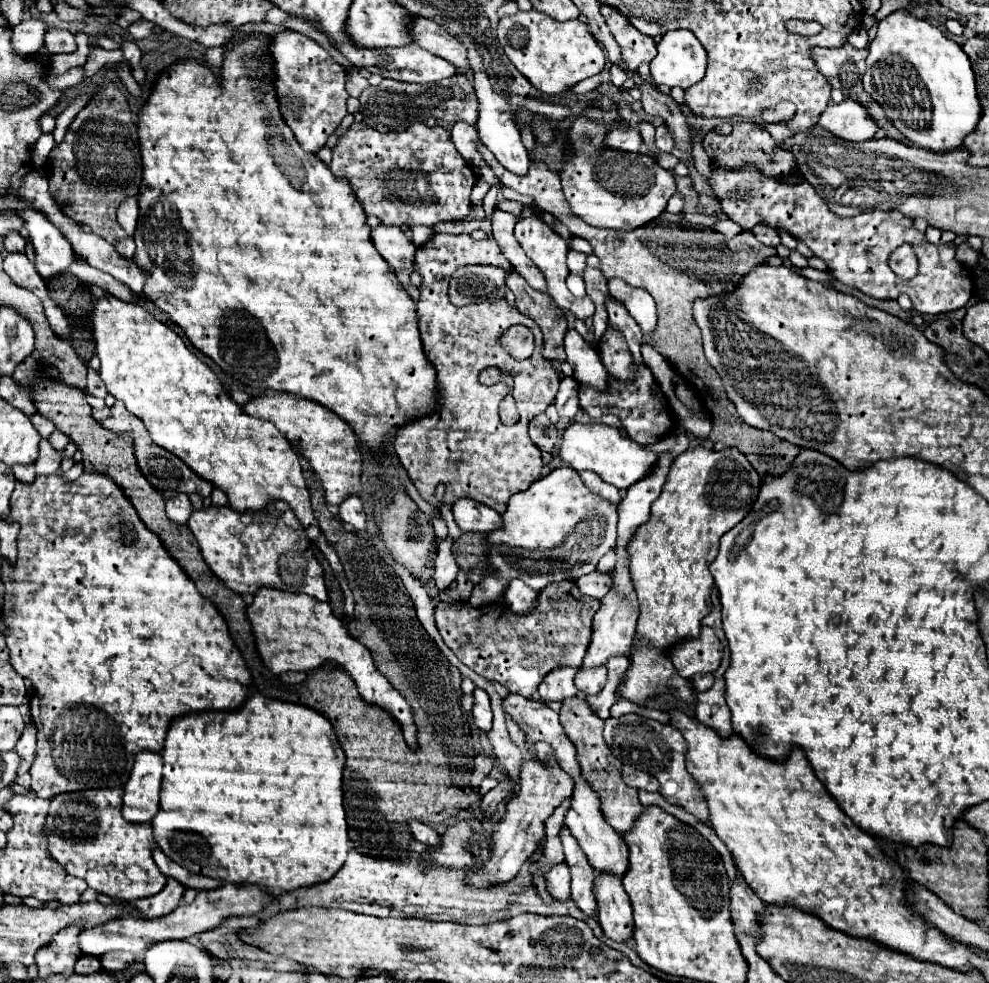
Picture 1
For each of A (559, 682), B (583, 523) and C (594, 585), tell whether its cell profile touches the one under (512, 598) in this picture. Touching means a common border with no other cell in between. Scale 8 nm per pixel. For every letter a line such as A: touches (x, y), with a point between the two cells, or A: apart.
A: apart
B: touches (523, 582)
C: apart

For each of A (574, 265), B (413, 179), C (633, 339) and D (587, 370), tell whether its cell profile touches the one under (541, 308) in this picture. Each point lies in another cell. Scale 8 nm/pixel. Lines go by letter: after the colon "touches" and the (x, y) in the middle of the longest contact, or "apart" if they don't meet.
A: apart
B: apart
C: apart
D: touches (563, 344)

